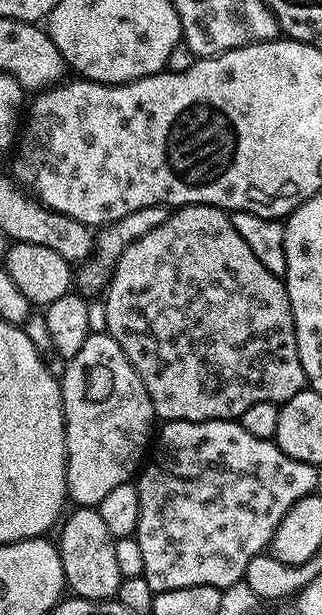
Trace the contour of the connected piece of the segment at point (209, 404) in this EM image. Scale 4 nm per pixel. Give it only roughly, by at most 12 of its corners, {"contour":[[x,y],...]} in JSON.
{"contour":[[210,204],[119,254],[105,332],[158,421],[306,387],[284,279]]}

